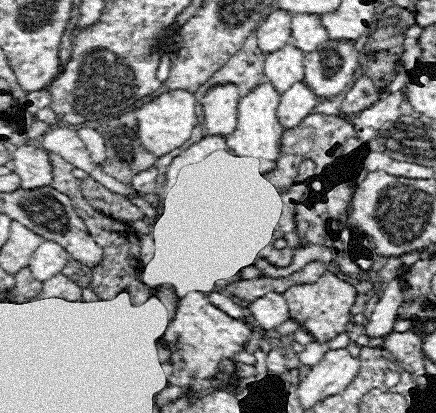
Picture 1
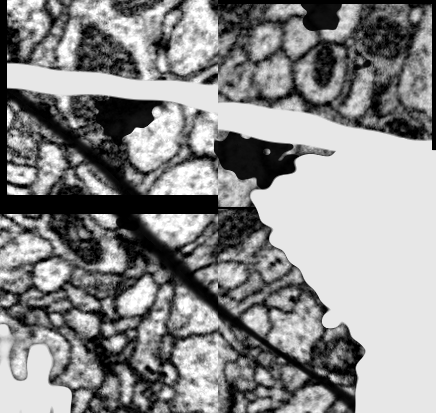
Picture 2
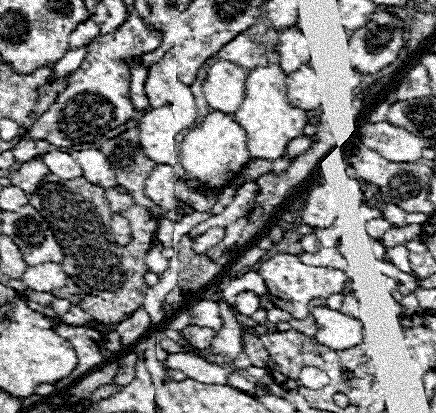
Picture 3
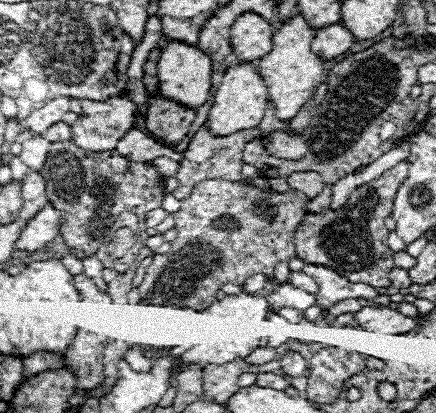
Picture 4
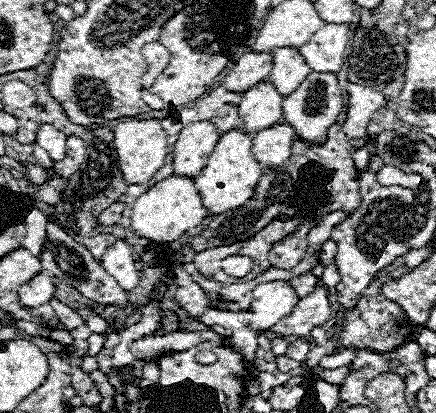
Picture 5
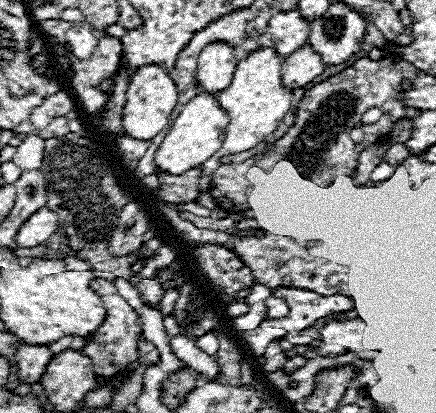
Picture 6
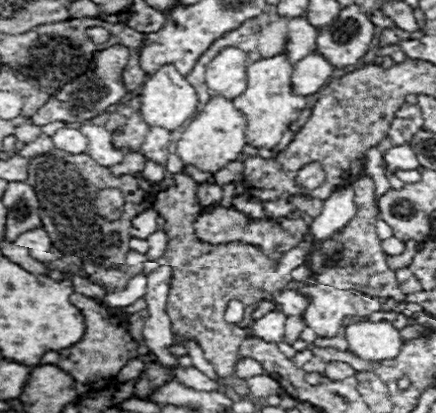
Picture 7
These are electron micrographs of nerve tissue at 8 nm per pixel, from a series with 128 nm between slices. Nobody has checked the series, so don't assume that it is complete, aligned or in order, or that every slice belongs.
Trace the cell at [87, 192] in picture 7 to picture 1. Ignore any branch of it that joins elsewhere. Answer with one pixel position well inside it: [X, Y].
[117, 279]

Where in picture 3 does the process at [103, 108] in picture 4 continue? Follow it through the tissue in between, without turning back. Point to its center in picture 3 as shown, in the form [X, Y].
[62, 164]

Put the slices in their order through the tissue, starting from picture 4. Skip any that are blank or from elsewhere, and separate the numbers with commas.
4, 6, 7, 3, 1, 2, 5

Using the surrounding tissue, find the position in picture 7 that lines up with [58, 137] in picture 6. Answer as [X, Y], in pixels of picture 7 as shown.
[45, 152]

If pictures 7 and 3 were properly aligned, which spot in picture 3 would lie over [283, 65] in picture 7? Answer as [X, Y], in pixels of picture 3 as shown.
[285, 65]

